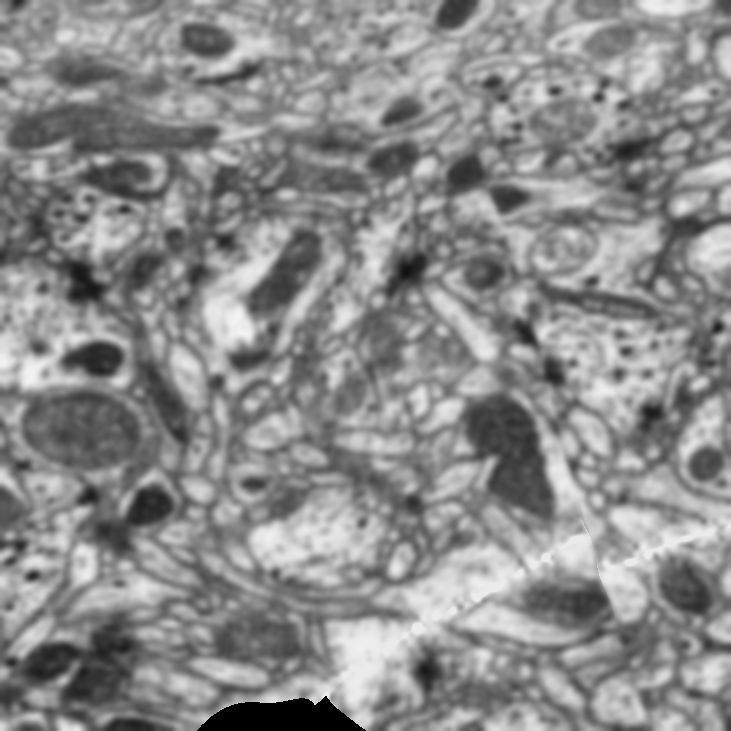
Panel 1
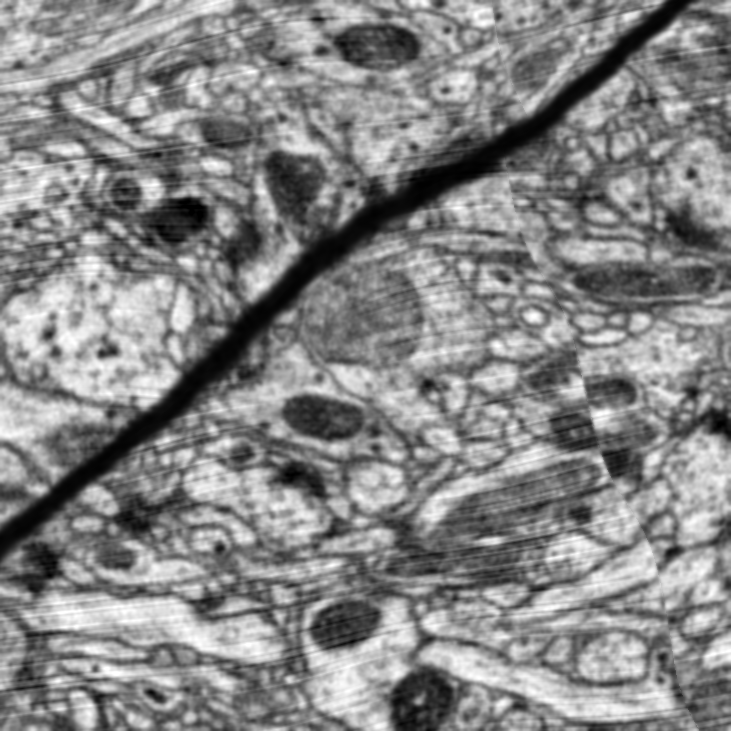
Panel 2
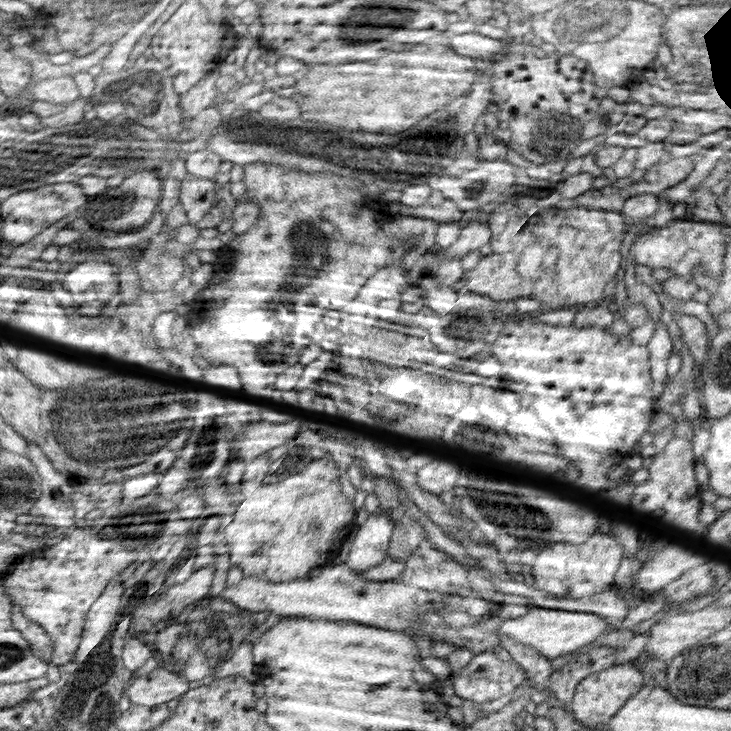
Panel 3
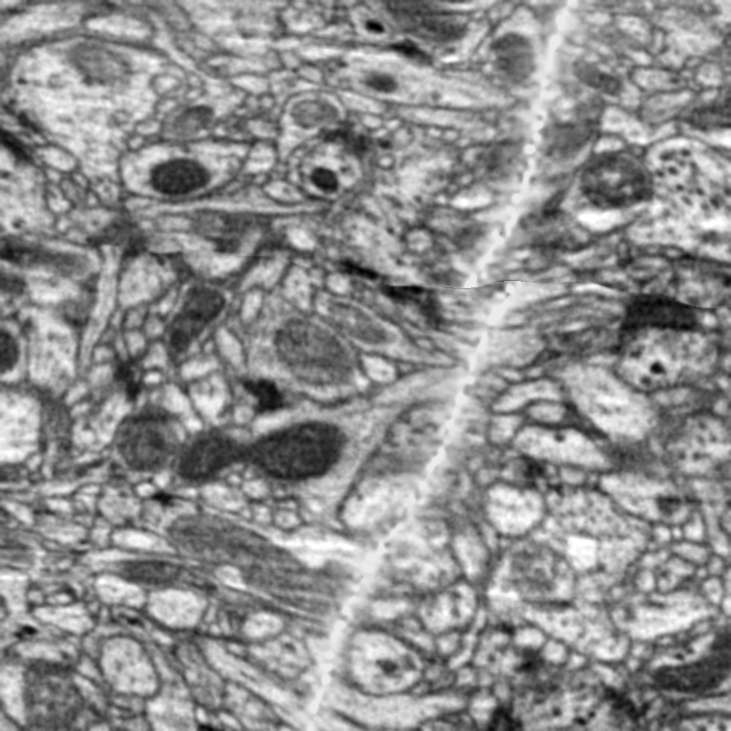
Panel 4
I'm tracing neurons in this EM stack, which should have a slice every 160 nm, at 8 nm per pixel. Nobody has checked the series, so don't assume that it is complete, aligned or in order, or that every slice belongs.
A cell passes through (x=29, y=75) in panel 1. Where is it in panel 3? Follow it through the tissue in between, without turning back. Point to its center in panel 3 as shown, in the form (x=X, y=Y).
(x=65, y=115)

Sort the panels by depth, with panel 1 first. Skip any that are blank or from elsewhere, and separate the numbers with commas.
1, 3, 2, 4

